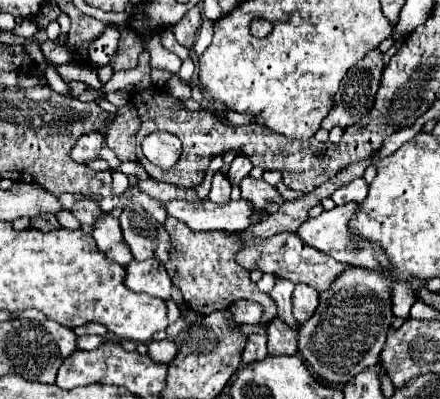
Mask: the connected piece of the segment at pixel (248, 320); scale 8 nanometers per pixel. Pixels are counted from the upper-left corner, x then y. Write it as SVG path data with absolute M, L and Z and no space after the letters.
M236 302L236 306L232 306L230 314L232 314L234 326L256 324L260 320L260 306L256 306L256 302Z

